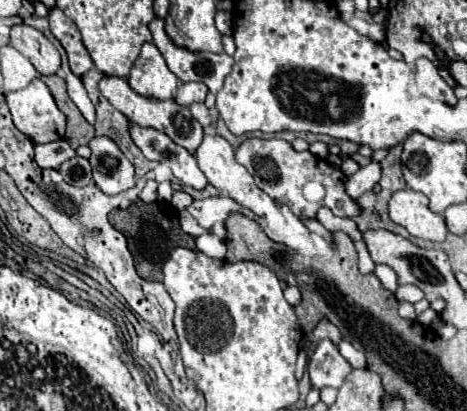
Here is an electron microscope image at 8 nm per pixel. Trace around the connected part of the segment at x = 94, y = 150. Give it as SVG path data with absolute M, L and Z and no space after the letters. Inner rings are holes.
M95 136L89 142L93 180L105 194L119 194L135 186L135 168L107 136Z

